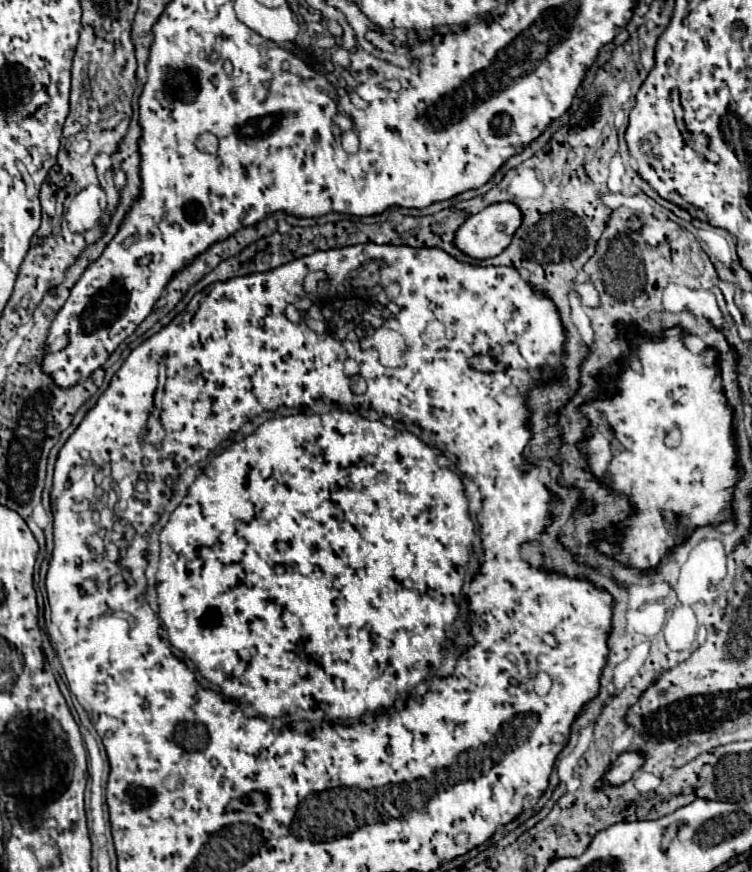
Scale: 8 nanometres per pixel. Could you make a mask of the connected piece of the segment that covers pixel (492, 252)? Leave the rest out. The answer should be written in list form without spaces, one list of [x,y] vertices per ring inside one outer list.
[[[498,202],[470,216],[456,232],[454,244],[472,258],[498,256],[522,224],[522,212],[512,202]]]

